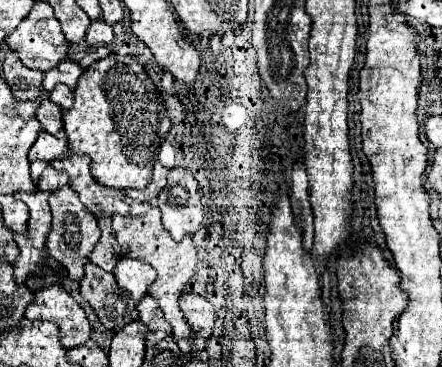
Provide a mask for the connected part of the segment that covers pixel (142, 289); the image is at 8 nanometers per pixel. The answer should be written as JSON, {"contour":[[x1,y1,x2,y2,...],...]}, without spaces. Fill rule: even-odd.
{"contour":[[123,257,115,265,113,275,121,289,125,289,133,301,141,301,147,295,149,285,155,281,155,269,151,265,129,257]]}

